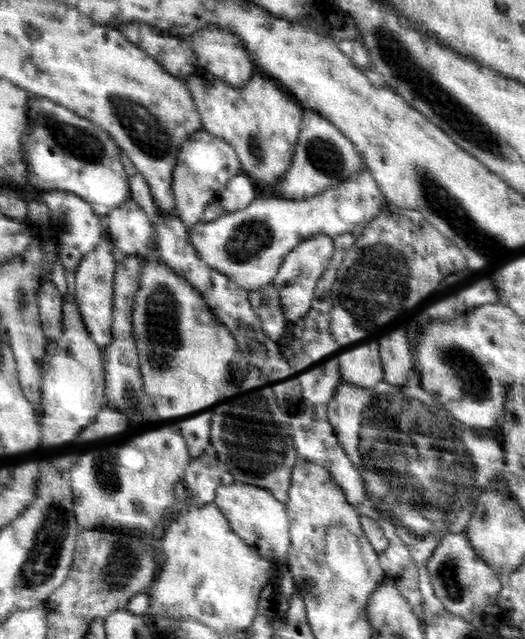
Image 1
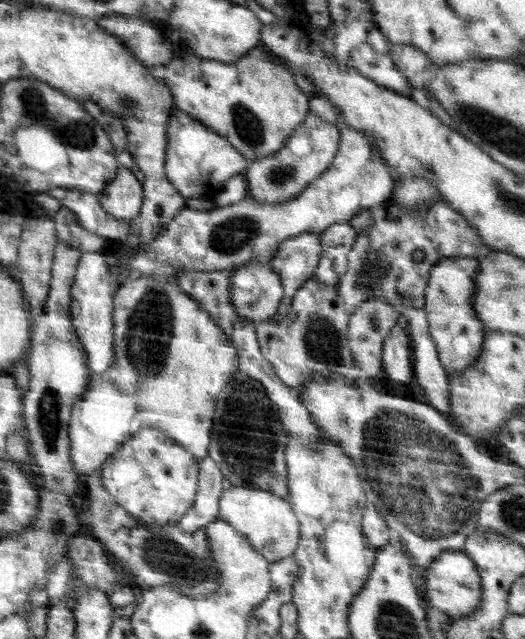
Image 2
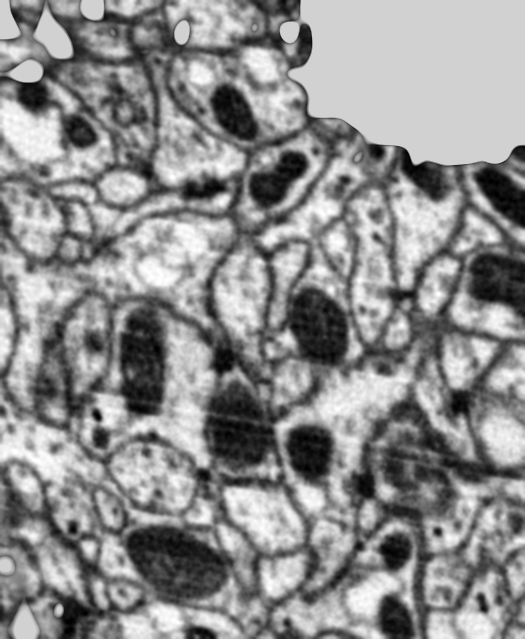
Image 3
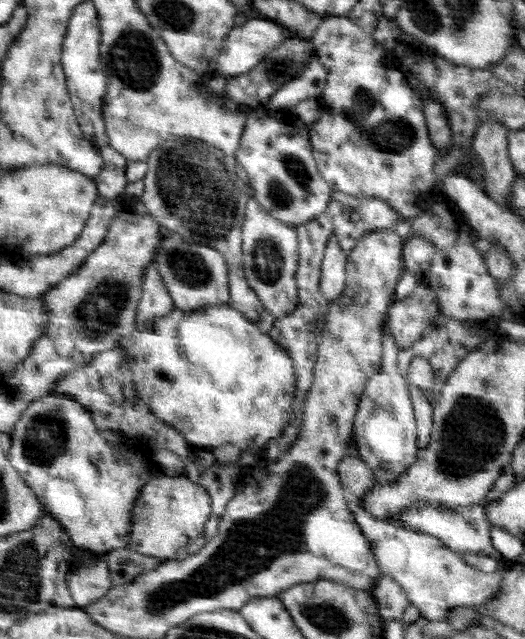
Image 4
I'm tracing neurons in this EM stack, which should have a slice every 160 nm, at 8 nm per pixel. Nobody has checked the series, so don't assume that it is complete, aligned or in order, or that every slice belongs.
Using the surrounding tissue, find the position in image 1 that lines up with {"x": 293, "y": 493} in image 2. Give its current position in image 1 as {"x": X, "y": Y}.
{"x": 289, "y": 483}

